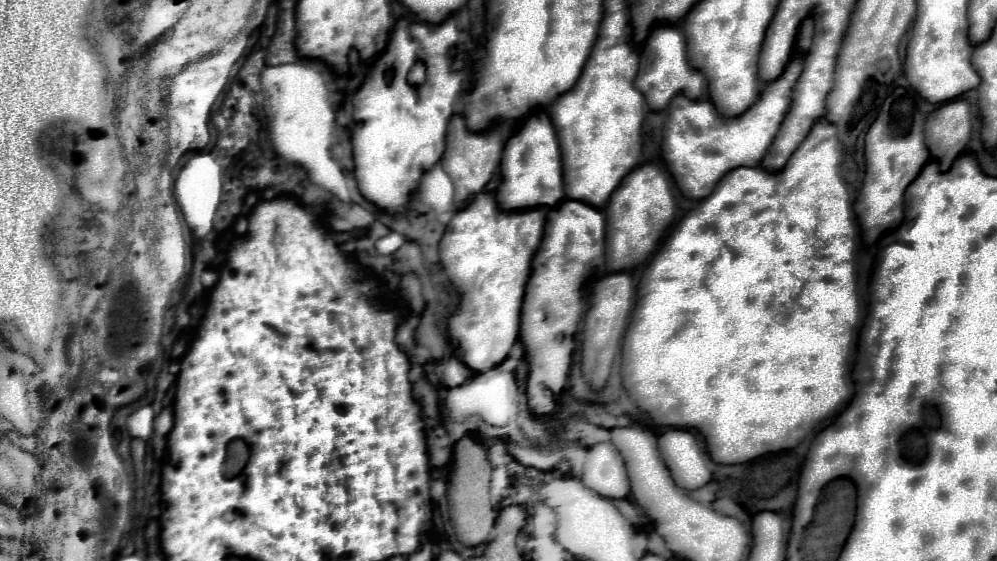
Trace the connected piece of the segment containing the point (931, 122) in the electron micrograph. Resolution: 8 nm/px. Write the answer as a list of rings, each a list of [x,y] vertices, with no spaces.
[[[965,99],[943,103],[931,111],[925,123],[925,143],[931,157],[947,171],[951,163],[965,151],[971,133],[971,107]]]

